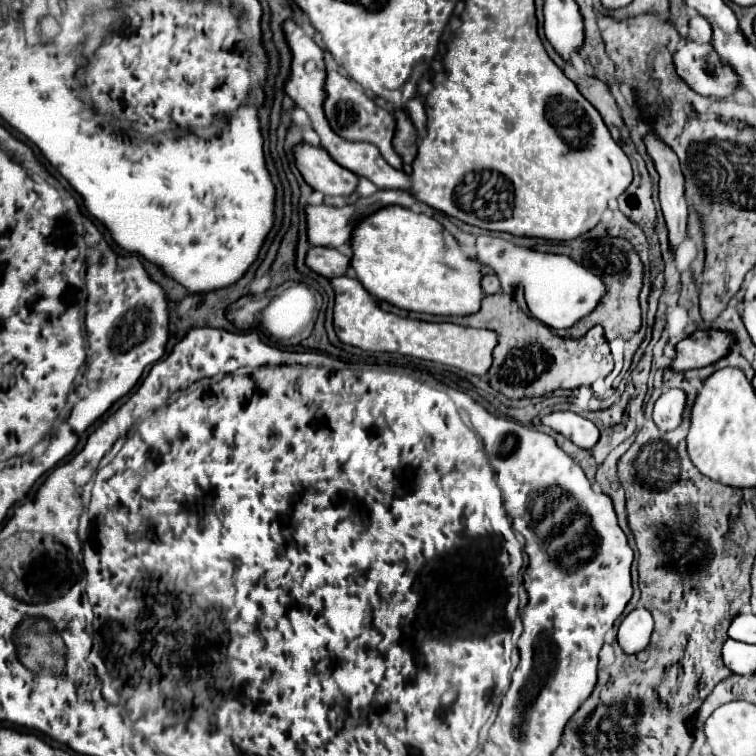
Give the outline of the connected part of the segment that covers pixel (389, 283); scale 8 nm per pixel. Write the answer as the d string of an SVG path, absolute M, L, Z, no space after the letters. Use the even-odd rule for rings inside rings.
M387 206L385 210L377 210L371 218L365 218L355 226L353 232L353 264L351 268L357 274L357 280L363 288L379 300L385 300L393 306L413 312L437 314L437 316L465 316L477 314L481 308L483 288L481 288L481 274L489 274L491 268L477 266L473 258L469 258L459 242L447 232L435 218L411 212L409 208L401 206Z

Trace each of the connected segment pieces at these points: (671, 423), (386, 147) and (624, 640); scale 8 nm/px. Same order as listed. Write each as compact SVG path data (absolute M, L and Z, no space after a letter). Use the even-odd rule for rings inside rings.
M667 390L661 394L661 398L655 402L655 410L653 410L653 420L659 426L661 432L669 432L675 430L681 420L683 420L683 412L687 406L687 394L683 390Z
M331 70L327 76L327 100L325 100L325 114L331 124L331 128L345 140L361 140L361 142L371 142L379 148L381 156L397 170L401 170L403 160L397 156L397 152L391 146L393 130L395 130L395 118L391 112L379 108L369 96L365 96L361 90L357 90L347 76Z
M637 606L633 612L629 612L623 618L619 632L617 632L617 640L619 640L619 646L623 648L623 652L633 656L647 648L651 632L653 632L651 612L643 606Z

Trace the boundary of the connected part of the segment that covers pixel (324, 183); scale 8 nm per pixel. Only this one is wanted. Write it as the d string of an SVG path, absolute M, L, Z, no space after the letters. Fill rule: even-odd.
M299 144L295 148L295 158L299 172L303 174L305 182L313 186L313 190L331 198L349 198L355 194L359 176L339 166L323 148Z

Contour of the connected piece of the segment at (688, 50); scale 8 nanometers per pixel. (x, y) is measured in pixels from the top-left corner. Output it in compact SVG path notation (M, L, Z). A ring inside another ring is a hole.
M685 42L673 56L677 74L701 96L711 100L723 100L741 90L737 86L737 74L733 74L731 66L725 66L713 44L697 44Z

